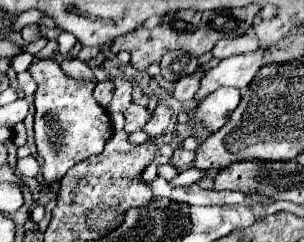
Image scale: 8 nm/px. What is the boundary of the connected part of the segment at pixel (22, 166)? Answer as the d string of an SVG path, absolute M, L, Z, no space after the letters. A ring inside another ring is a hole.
M26 157L26 159L18 159L18 165L16 165L18 173L24 175L24 177L36 177L38 175L38 163L34 157Z

